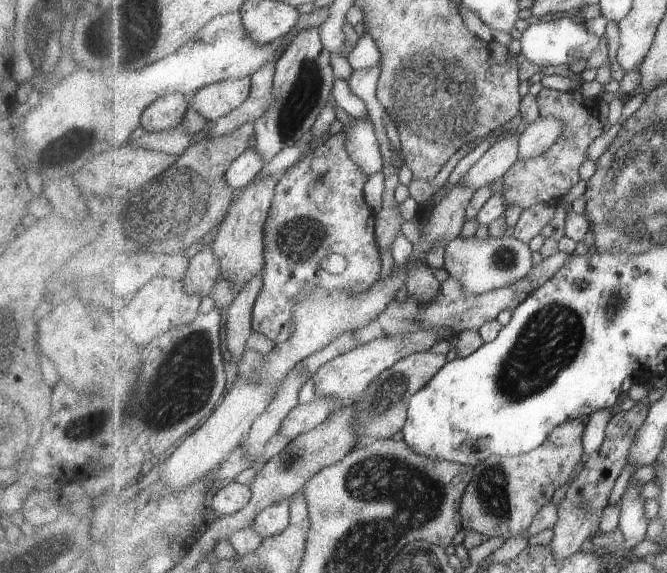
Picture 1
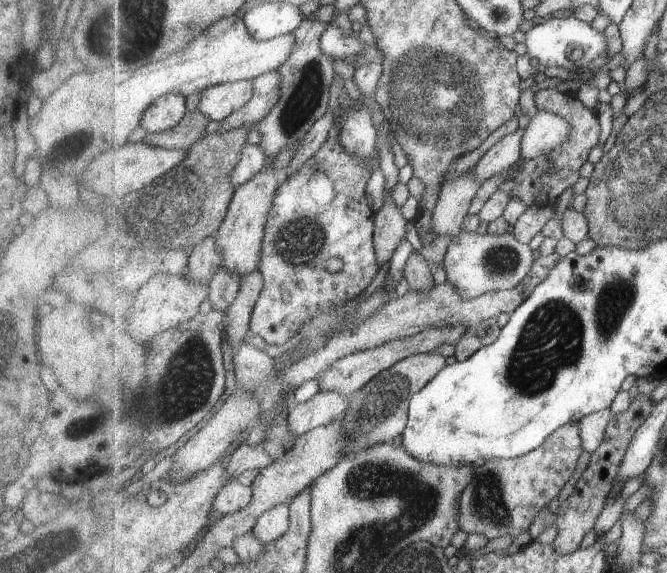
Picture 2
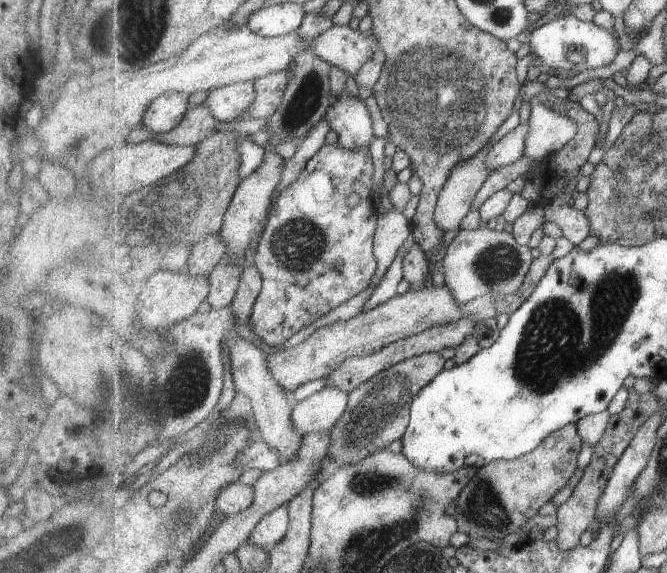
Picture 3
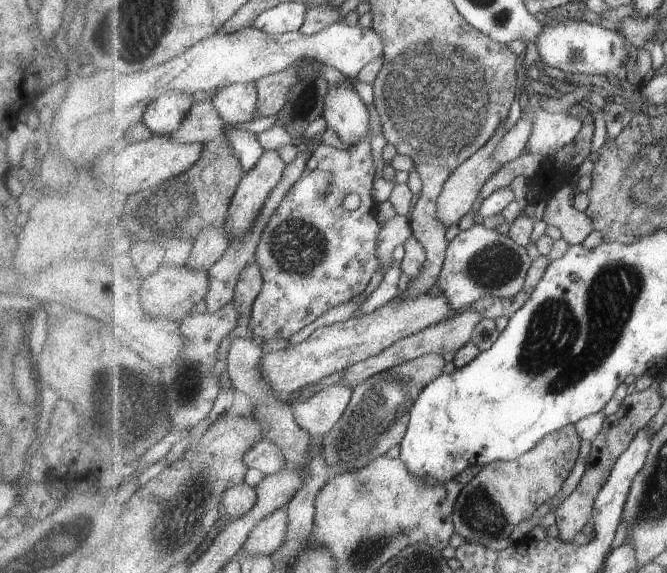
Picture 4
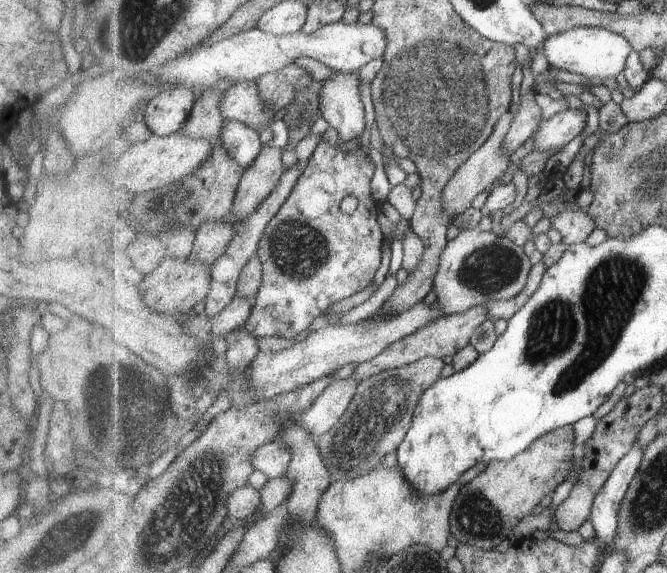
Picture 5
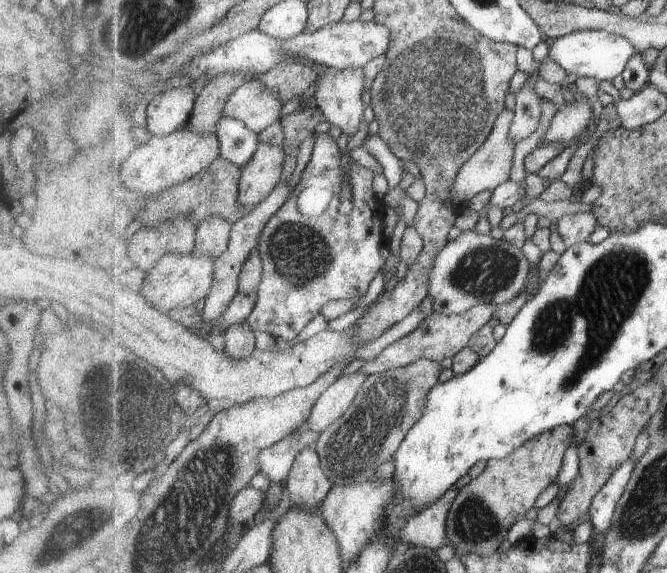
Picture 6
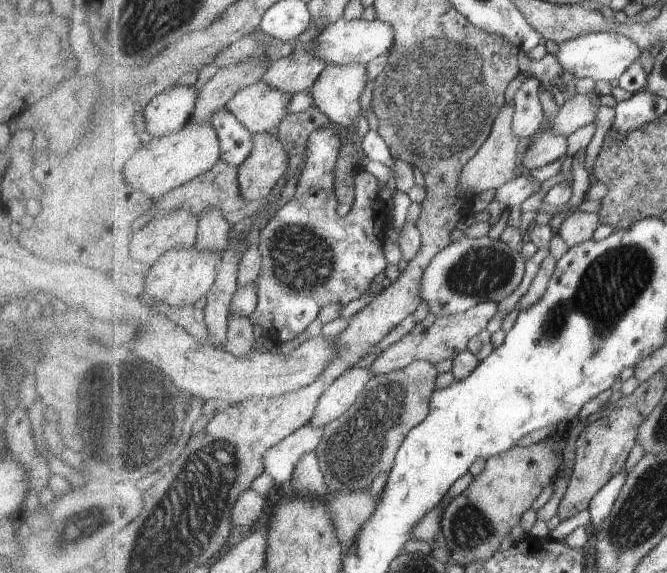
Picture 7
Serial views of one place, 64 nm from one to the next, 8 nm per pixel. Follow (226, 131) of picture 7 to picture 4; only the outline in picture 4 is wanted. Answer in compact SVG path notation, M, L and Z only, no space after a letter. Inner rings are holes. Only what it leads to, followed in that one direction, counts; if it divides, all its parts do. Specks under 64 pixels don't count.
M235 128L229 133L231 148L234 149L246 174L256 168L266 152L265 148L261 146L261 142L257 140L257 136L253 132L245 132L239 128Z

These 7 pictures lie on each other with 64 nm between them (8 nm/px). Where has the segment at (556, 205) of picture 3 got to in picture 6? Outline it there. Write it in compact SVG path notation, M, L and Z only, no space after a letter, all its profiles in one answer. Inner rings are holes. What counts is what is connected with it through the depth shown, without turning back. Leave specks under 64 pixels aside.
M585 212L563 216L553 228L561 234L566 246L571 247L588 242L598 227L597 216Z

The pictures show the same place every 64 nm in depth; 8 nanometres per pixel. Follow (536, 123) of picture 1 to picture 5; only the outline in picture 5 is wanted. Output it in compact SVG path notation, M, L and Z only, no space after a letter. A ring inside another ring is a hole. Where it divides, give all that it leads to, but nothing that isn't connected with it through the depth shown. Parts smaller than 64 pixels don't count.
M566 109L551 118L542 118L533 138L534 149L541 152L563 150L587 126L587 112L583 109Z

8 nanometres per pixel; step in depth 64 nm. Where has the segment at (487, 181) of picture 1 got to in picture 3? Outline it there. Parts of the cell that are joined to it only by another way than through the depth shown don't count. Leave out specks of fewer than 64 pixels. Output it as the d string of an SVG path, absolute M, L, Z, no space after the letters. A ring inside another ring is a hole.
M526 121L496 142L487 156L487 168L496 171L522 158L525 155L527 134L529 134L529 124Z

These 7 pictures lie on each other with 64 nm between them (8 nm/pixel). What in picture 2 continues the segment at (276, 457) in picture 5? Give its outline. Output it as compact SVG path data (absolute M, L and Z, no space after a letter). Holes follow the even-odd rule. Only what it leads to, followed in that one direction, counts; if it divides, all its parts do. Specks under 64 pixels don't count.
M243 442L228 456L227 472L229 472L229 476L238 478L241 474L254 469L261 471L269 468L273 462L275 460L271 458L271 454L265 452L263 444L251 446Z

